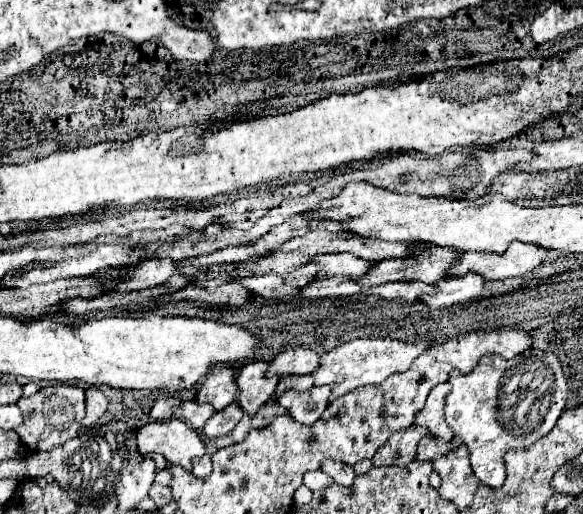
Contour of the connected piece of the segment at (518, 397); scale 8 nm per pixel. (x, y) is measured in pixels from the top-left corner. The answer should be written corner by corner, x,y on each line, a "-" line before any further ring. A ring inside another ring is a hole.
529,348
511,360
485,356
469,374
453,370
449,384
451,394
445,400
447,426
453,430
453,438
461,438
467,446
475,476
491,488
501,488
507,478
503,456
509,450
527,448
549,434
559,420
567,398
561,362
551,352
535,348

